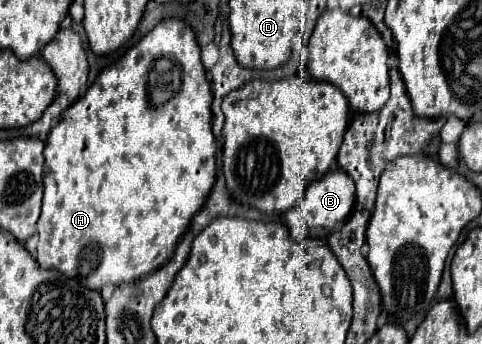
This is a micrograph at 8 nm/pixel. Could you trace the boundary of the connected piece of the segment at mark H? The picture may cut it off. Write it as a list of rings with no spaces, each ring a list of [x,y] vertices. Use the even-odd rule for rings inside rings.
[[[168,18],[156,24],[136,46],[132,46],[122,60],[118,60],[114,66],[106,68],[96,82],[88,88],[88,92],[76,100],[74,106],[62,114],[60,122],[52,128],[46,148],[44,148],[44,198],[42,198],[42,214],[38,220],[38,250],[36,250],[36,262],[42,270],[56,268],[62,274],[76,278],[82,286],[100,290],[104,284],[126,284],[142,278],[144,274],[150,274],[158,270],[170,256],[174,254],[174,248],[178,244],[178,238],[186,232],[192,216],[202,208],[206,202],[210,188],[216,180],[216,142],[212,134],[212,90],[206,80],[204,66],[200,62],[200,46],[194,38],[192,28],[178,20]]]

